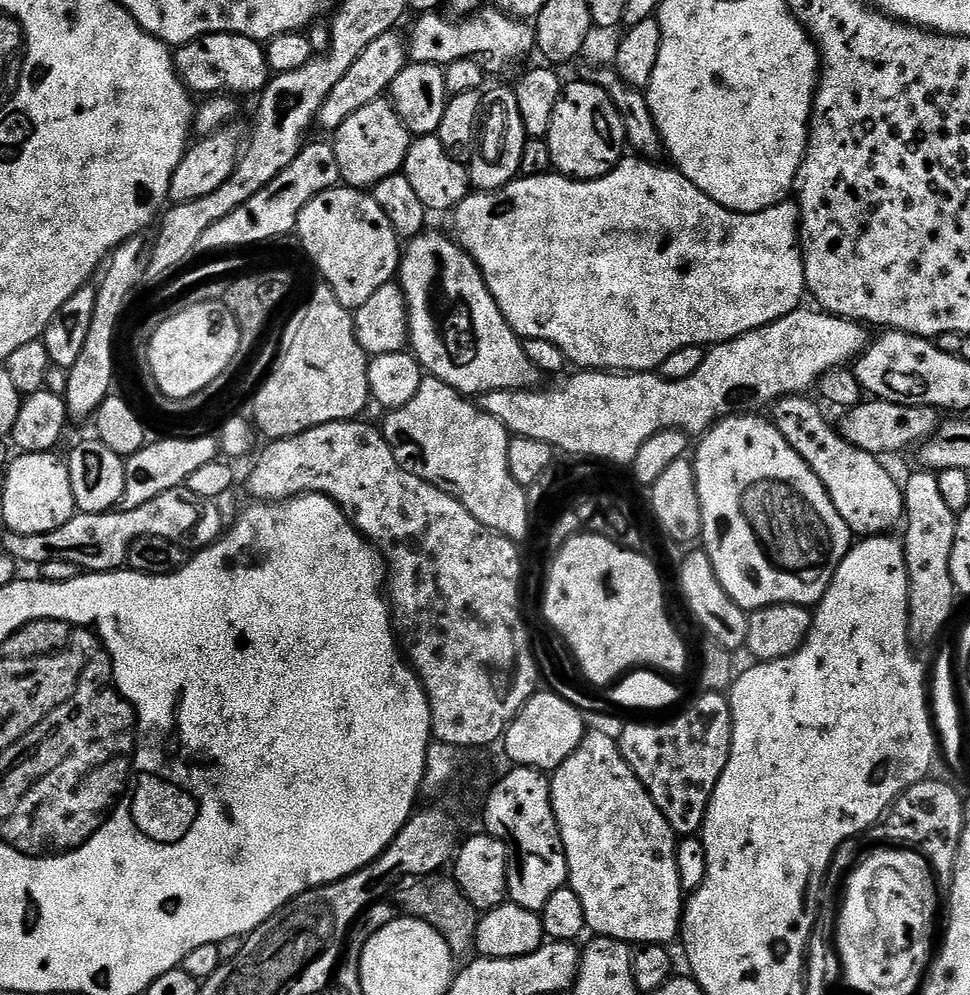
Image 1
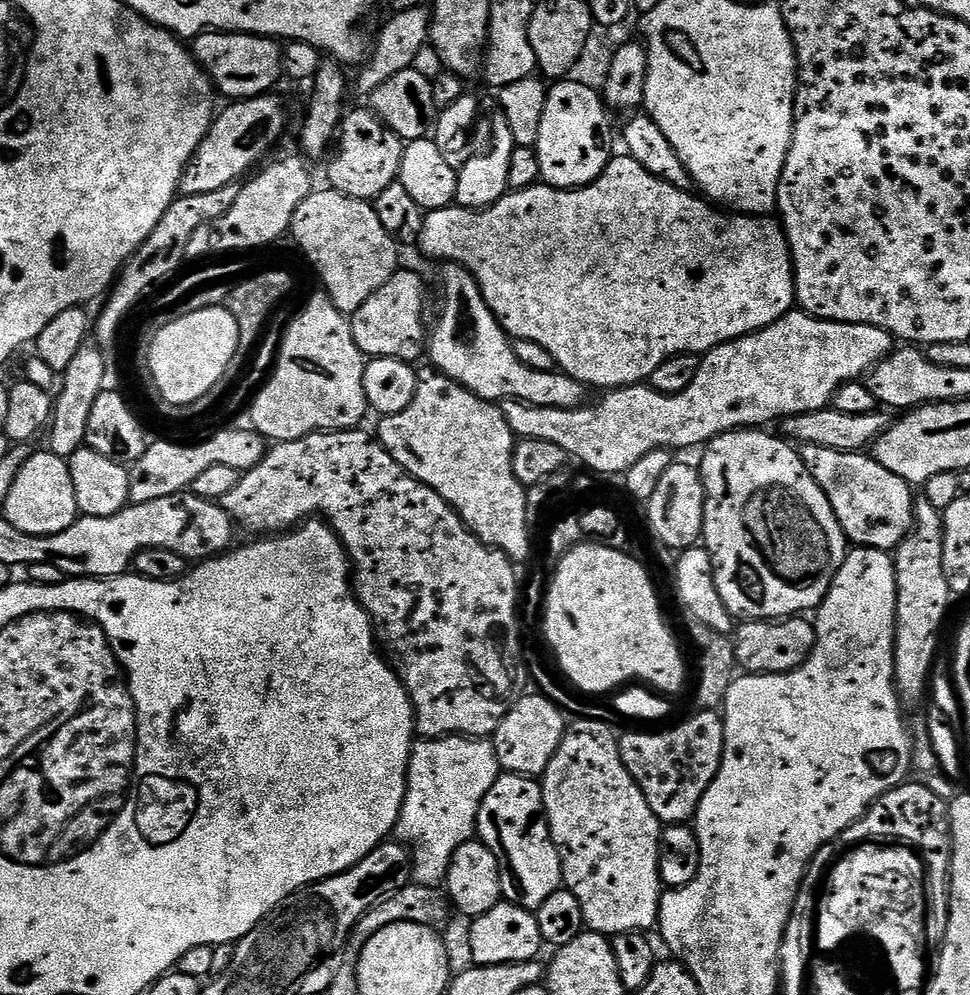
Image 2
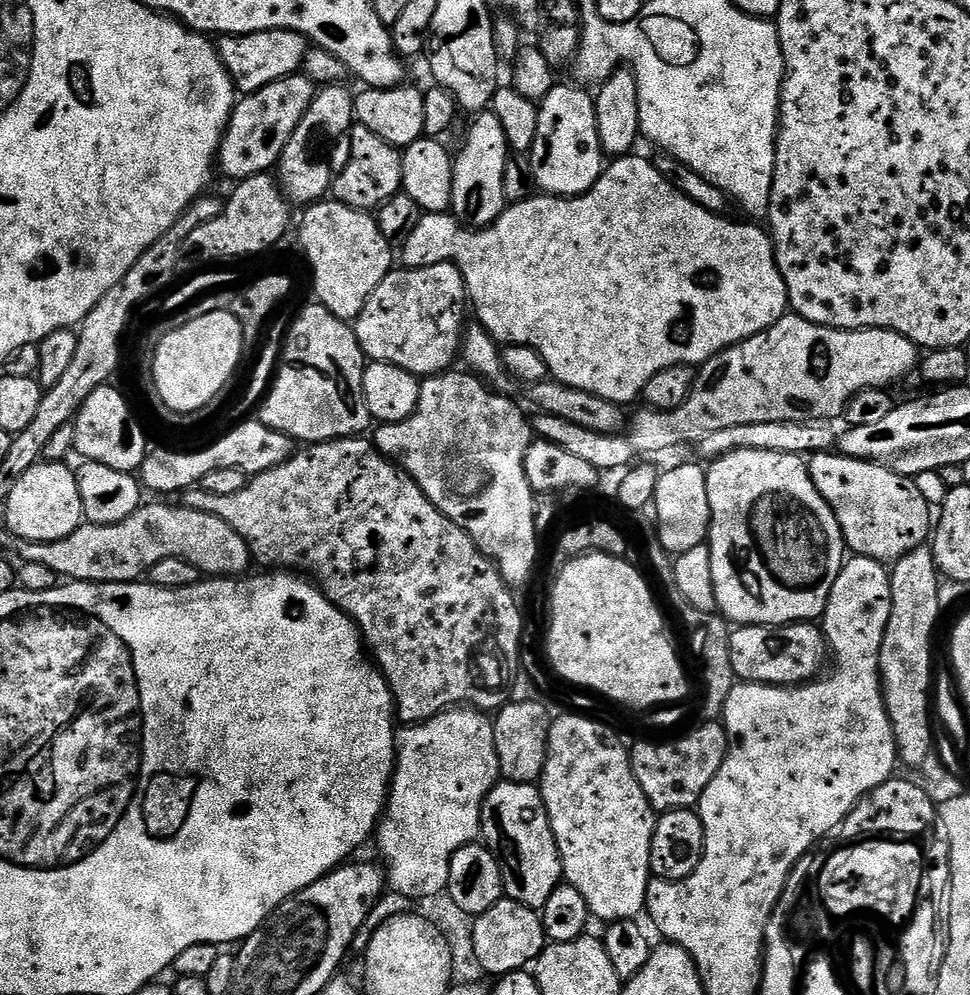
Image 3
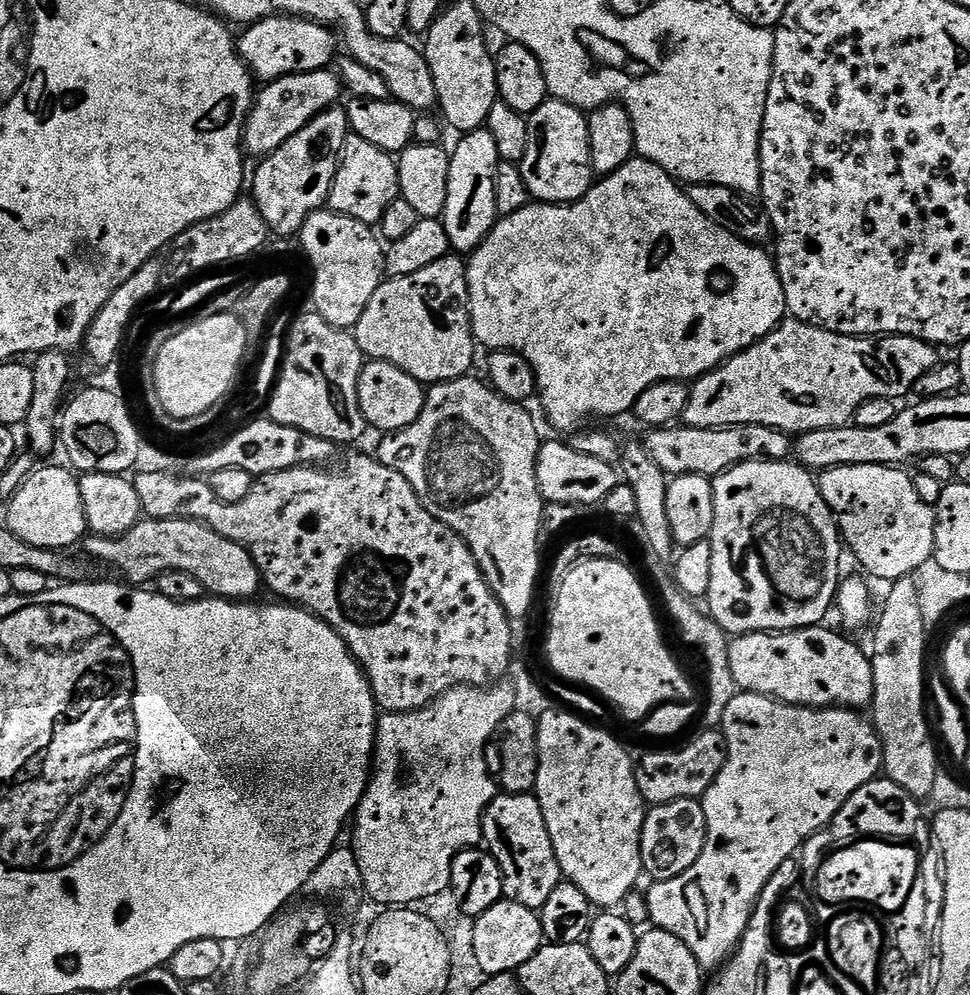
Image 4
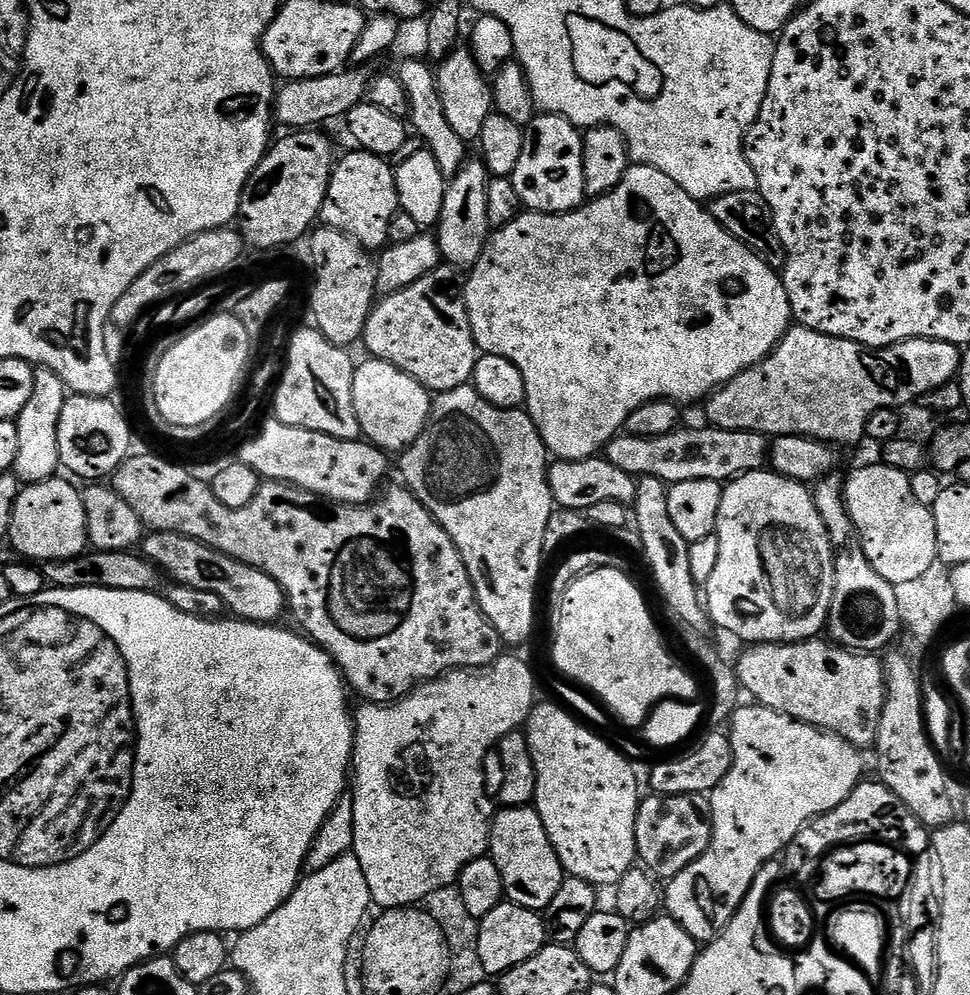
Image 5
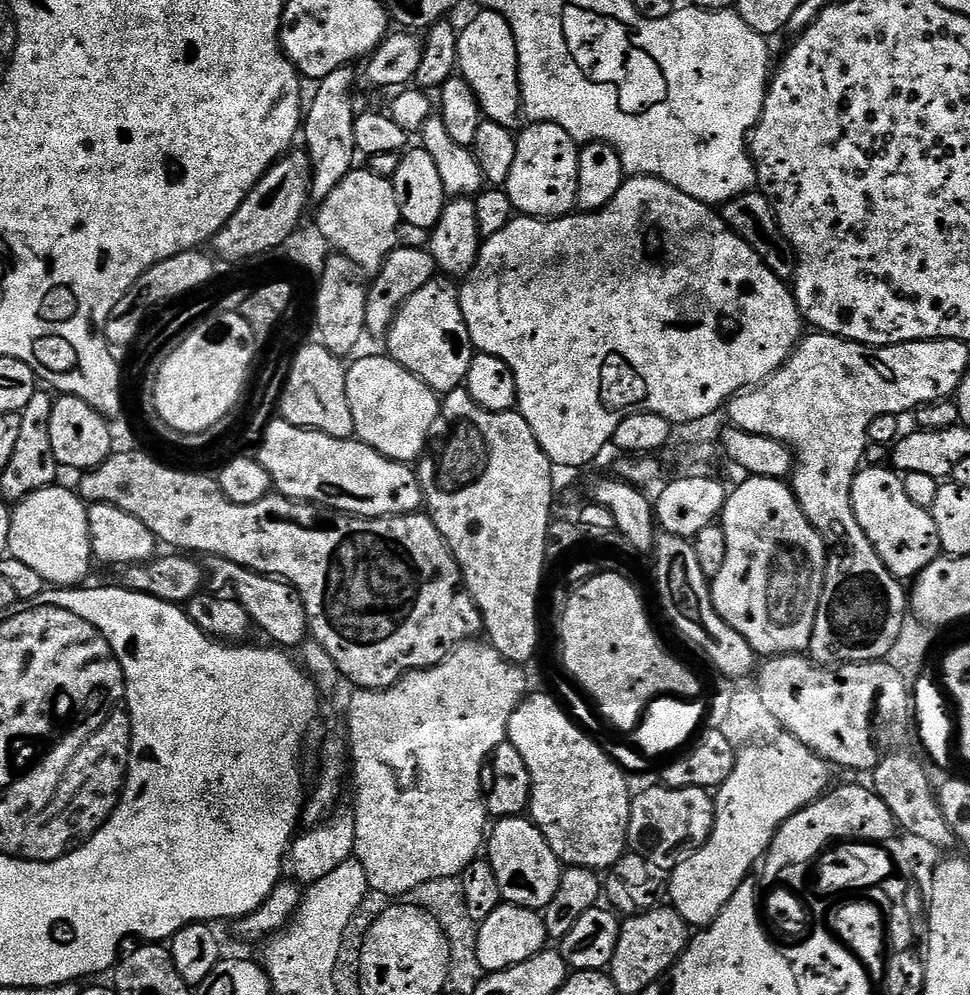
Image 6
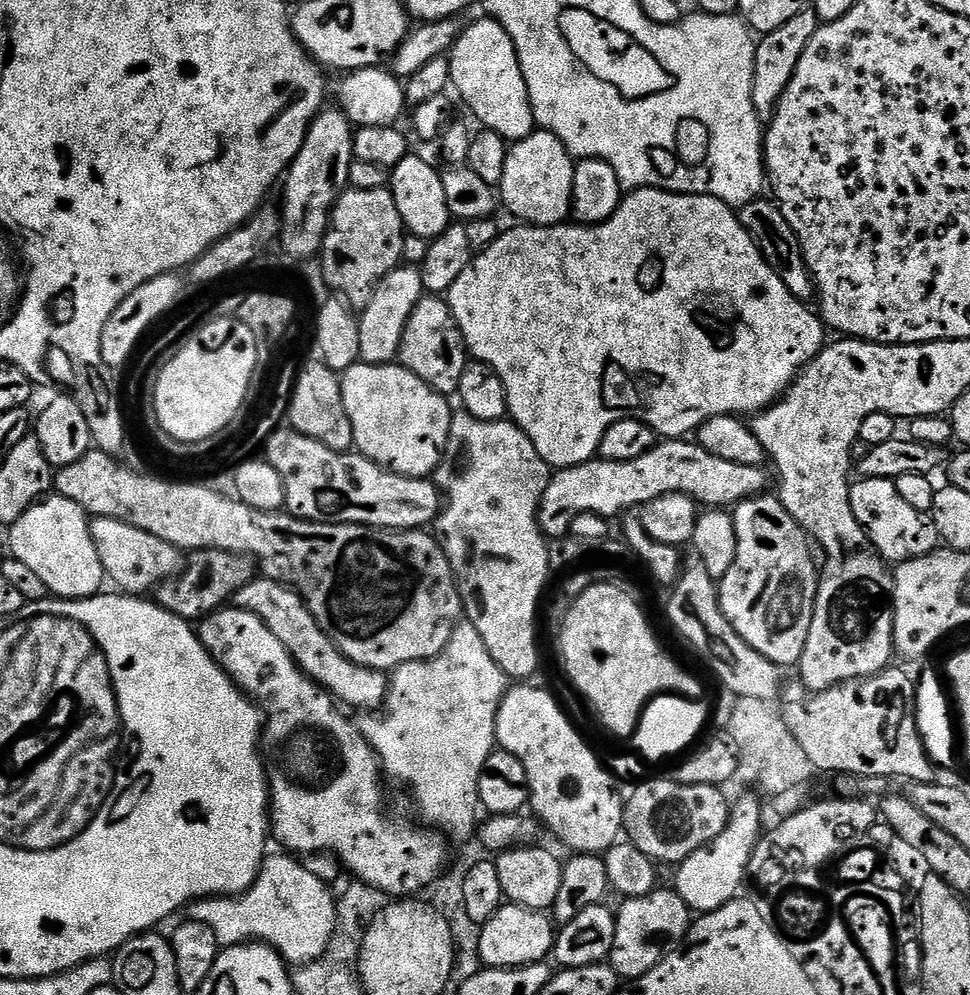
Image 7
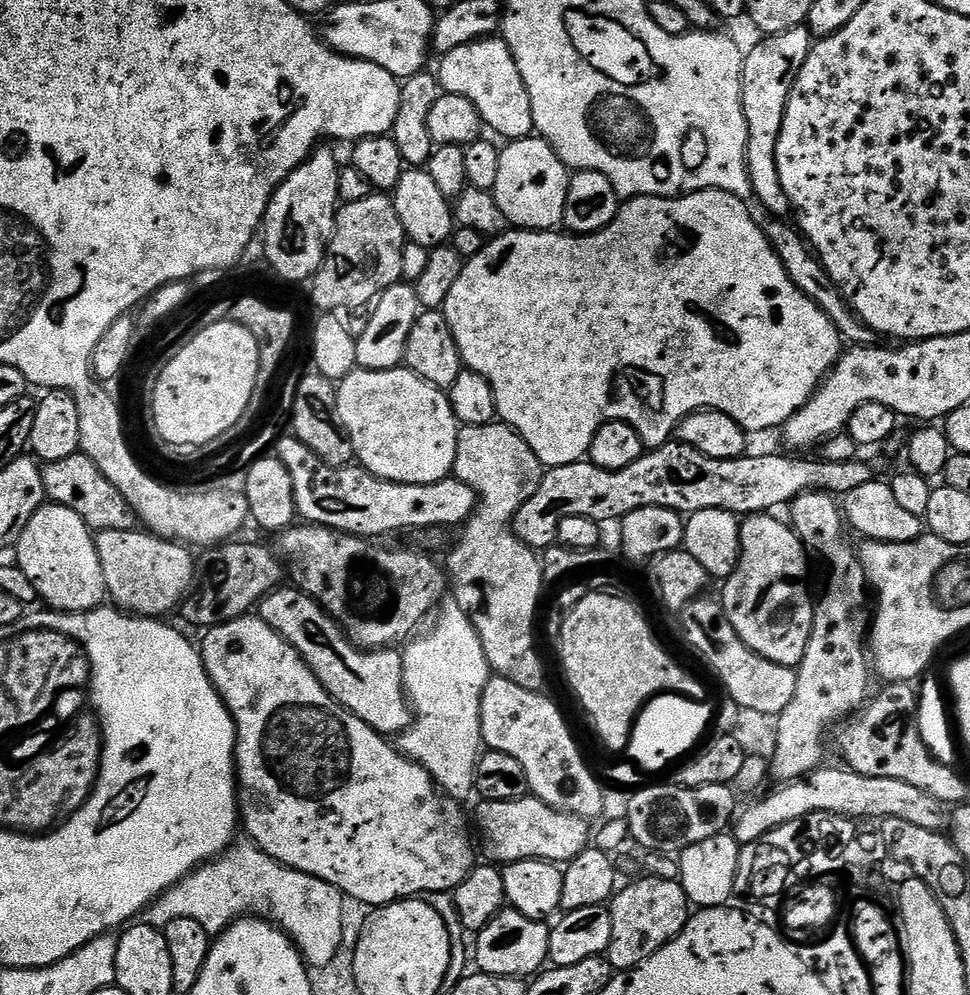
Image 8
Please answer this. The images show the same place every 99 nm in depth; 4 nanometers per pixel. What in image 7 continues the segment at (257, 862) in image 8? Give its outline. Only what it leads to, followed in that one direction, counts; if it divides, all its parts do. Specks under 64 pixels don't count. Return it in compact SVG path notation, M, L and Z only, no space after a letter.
M284 852L277 853L265 857L256 880L247 891L239 896L209 896L202 900L194 900L188 905L186 912L191 919L214 930L221 949L257 942L274 948L289 965L301 967L314 964L327 955L333 939L337 926L337 897L335 893L332 894L332 888L306 870L299 859Z

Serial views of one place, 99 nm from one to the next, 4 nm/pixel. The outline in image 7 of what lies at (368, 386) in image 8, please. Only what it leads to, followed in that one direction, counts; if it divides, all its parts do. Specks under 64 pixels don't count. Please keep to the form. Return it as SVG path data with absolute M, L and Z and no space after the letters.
M357 362L340 376L340 389L354 430L355 451L400 476L428 478L435 473L444 456L454 415L445 397L396 362Z

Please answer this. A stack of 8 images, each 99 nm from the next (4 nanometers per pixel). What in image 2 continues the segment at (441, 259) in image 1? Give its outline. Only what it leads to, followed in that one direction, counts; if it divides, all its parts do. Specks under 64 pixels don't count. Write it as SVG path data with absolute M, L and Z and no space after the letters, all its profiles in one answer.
M451 262L441 268L444 268L440 272L444 301L440 304L440 317L433 328L431 325L426 340L426 352L429 357L432 355L437 373L449 376L478 398L493 402L517 400L530 406L558 410L583 408L589 403L589 389L565 372L539 372L518 362L508 333L489 310L472 273Z

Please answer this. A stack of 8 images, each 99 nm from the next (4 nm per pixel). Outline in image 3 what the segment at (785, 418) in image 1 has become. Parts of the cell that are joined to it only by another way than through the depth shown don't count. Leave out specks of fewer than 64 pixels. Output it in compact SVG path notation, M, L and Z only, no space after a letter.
M835 451L817 452L807 461L808 473L822 498L830 506L834 518L844 535L844 542L849 553L865 556L885 566L891 566L901 560L910 550L921 547L929 539L934 528L934 516L930 505L918 491L915 479L897 472L886 470L872 464L869 460L855 460L841 456Z

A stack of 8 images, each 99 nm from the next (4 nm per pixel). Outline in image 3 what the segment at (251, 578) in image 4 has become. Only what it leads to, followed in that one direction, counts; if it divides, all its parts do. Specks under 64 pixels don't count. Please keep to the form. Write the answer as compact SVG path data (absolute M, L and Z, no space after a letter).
M144 502L130 518L122 518L117 524L85 522L74 534L61 540L17 543L16 552L24 560L64 576L60 578L65 581L86 584L139 581L148 568L162 558L182 558L182 562L190 562L190 566L208 578L235 578L249 571L248 563L251 565L254 560L252 551L232 527L222 522L222 518L214 518L214 514L176 504Z

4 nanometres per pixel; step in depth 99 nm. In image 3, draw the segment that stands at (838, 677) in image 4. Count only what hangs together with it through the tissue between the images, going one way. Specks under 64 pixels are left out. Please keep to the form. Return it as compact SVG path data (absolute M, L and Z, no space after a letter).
M812 622L779 626L745 624L737 627L735 631L728 638L730 666L740 682L781 686L806 684L821 675L820 667L823 666L824 659L827 661L830 656L823 631Z

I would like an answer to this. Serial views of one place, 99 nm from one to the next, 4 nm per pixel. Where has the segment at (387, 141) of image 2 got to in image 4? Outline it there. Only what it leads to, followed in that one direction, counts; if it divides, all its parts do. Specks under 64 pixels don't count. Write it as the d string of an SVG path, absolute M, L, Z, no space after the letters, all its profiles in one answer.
M349 135L340 153L339 168L326 201L327 207L338 214L346 214L369 226L379 225L386 206L400 196L400 165L397 157L386 150L378 150L366 138Z

